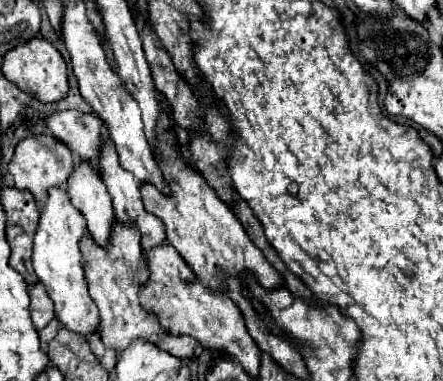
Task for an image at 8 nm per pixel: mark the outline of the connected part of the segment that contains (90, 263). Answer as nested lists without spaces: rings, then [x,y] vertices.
[[[121,222],[113,224],[113,236],[111,236],[111,246],[109,250],[97,250],[95,242],[91,238],[85,238],[83,242],[83,256],[87,258],[87,282],[89,282],[89,294],[93,302],[99,308],[99,314],[103,318],[103,330],[101,330],[101,340],[107,348],[113,348],[117,352],[123,352],[129,348],[137,338],[143,338],[157,348],[177,356],[179,360],[187,362],[195,358],[195,348],[197,342],[193,338],[167,338],[163,330],[159,330],[159,322],[143,310],[139,304],[139,290],[149,278],[149,270],[141,262],[141,246],[139,246],[139,232],[135,226],[123,226]]]

